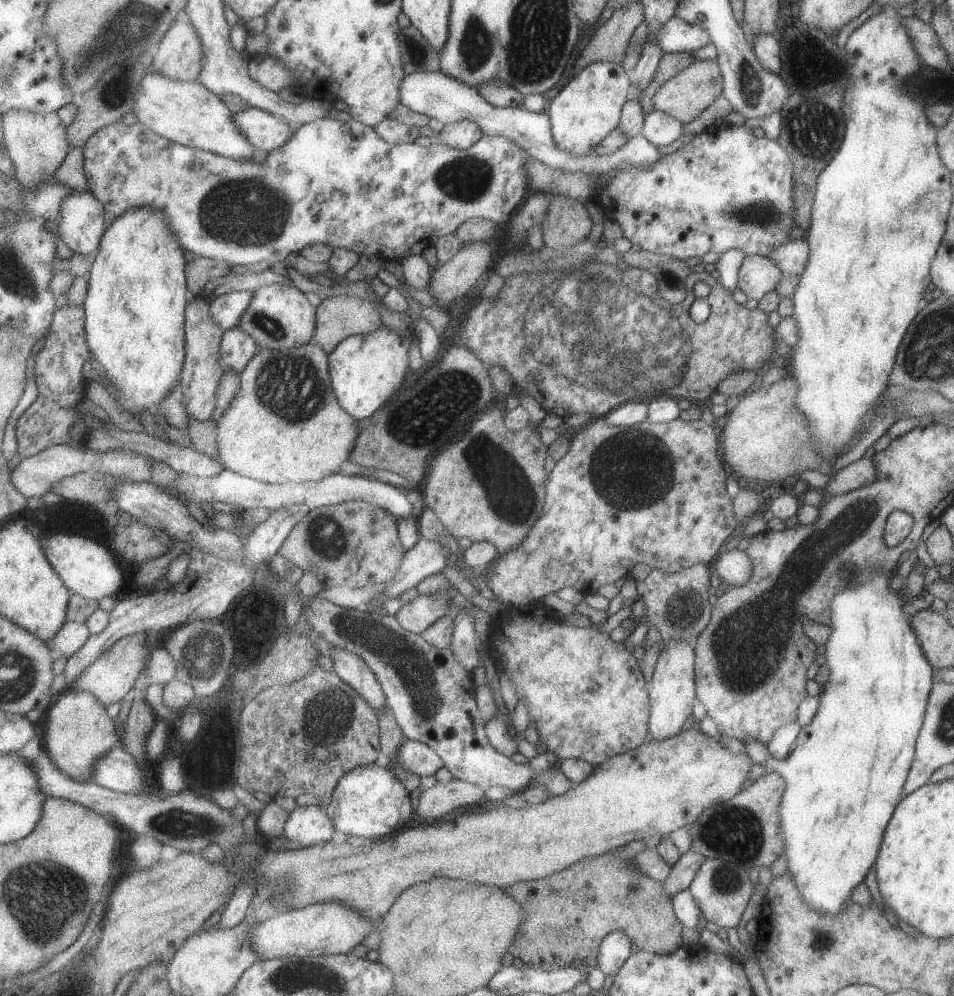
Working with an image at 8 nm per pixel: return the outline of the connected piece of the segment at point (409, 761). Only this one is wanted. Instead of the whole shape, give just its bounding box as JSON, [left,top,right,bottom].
[398,738,446,777]

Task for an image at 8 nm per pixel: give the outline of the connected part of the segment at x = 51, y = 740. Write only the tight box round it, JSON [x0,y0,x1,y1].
[41,689,123,781]

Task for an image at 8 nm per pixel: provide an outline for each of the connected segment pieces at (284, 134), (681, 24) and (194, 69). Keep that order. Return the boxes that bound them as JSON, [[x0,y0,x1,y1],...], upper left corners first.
[[234,107,294,153],[655,15,711,53],[154,17,204,81]]

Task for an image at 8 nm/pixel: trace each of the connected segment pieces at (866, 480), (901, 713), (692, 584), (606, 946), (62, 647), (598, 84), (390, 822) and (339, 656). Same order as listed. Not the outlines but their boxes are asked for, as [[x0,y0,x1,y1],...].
[[824,457,875,496],[744,575,933,915],[635,563,712,644],[594,931,631,975],[46,620,92,660],[548,61,629,157],[325,763,416,842],[331,647,388,713]]

